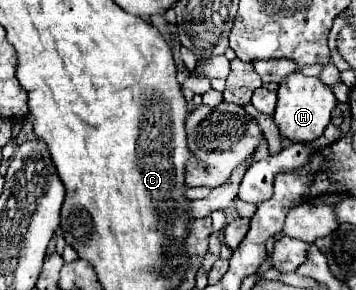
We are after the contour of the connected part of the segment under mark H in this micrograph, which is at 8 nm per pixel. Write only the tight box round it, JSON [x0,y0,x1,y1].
[273,72,337,144]

